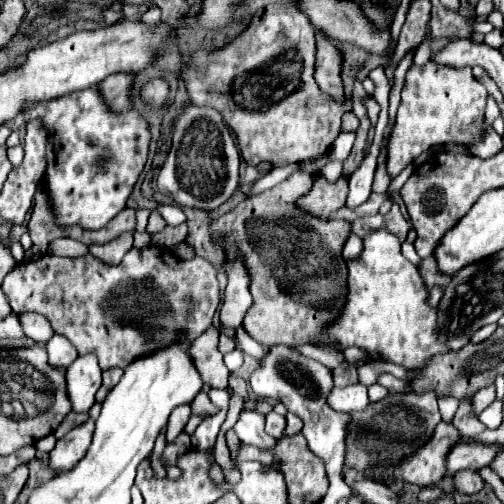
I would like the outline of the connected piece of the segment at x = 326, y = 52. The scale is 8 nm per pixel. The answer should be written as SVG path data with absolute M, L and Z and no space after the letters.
M322 32L316 34L318 40L318 52L316 52L316 72L314 78L318 86L328 92L334 100L344 100L342 92L342 80L340 80L340 64L342 58L334 44L324 38Z

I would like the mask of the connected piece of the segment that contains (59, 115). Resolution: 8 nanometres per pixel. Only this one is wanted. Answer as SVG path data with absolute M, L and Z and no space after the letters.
M92 86L56 100L36 102L24 110L24 116L26 124L40 120L46 130L52 156L48 156L42 188L60 228L80 226L82 220L84 228L100 230L126 208L126 200L148 160L150 124L142 112L136 108L112 112L100 96L98 86Z

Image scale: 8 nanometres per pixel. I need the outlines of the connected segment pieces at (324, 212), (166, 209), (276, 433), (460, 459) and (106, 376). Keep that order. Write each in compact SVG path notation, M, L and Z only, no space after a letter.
M316 176L310 194L302 196L298 204L304 210L312 212L314 216L328 218L332 212L336 212L346 204L346 194L348 194L348 182L344 178L328 182L322 176Z
M160 204L154 210L166 220L168 226L178 226L178 224L186 222L186 216L184 216L184 212L178 206L164 206L164 204Z
M274 410L266 414L266 432L268 432L270 436L274 436L276 440L278 440L278 438L282 438L284 428L286 428L286 420L284 420L284 416L276 414Z
M474 444L474 446L456 446L448 458L448 478L452 478L454 472L470 468L470 470L480 470L482 466L492 464L496 454L500 452L498 444Z
M110 368L110 370L104 370L102 372L102 386L100 386L100 392L96 394L96 400L98 402L102 402L106 398L106 394L118 384L120 376L122 376L122 370L120 368Z

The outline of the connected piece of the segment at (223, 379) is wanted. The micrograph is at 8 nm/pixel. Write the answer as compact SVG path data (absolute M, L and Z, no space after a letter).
M213 326L204 334L200 334L192 342L192 360L196 364L196 370L200 370L200 378L210 388L228 388L228 368L222 362L222 352L218 350L220 331Z

